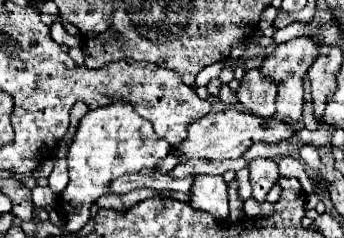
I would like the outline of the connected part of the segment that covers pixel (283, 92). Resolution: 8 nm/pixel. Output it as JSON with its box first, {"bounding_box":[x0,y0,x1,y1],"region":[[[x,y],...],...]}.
{"bounding_box":[260,37,320,123],"region":[[[298,37],[292,39],[288,43],[282,43],[276,47],[276,51],[262,63],[260,71],[270,77],[274,83],[278,83],[278,97],[276,99],[276,112],[284,121],[292,121],[292,123],[300,123],[302,121],[303,105],[304,105],[304,75],[308,73],[308,69],[312,67],[312,63],[318,59],[320,55],[320,47],[314,45],[310,41],[310,45],[306,45],[306,37]]]}

